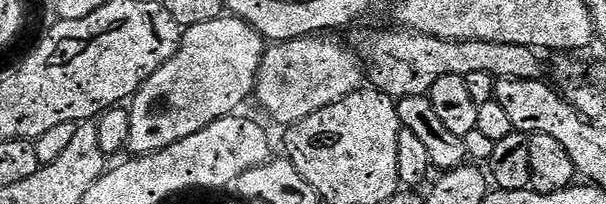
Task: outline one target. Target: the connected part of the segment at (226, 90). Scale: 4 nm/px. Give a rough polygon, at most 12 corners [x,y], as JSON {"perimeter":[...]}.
{"perimeter":[[241,18],[187,27],[130,99],[153,154],[233,117],[266,43]]}

